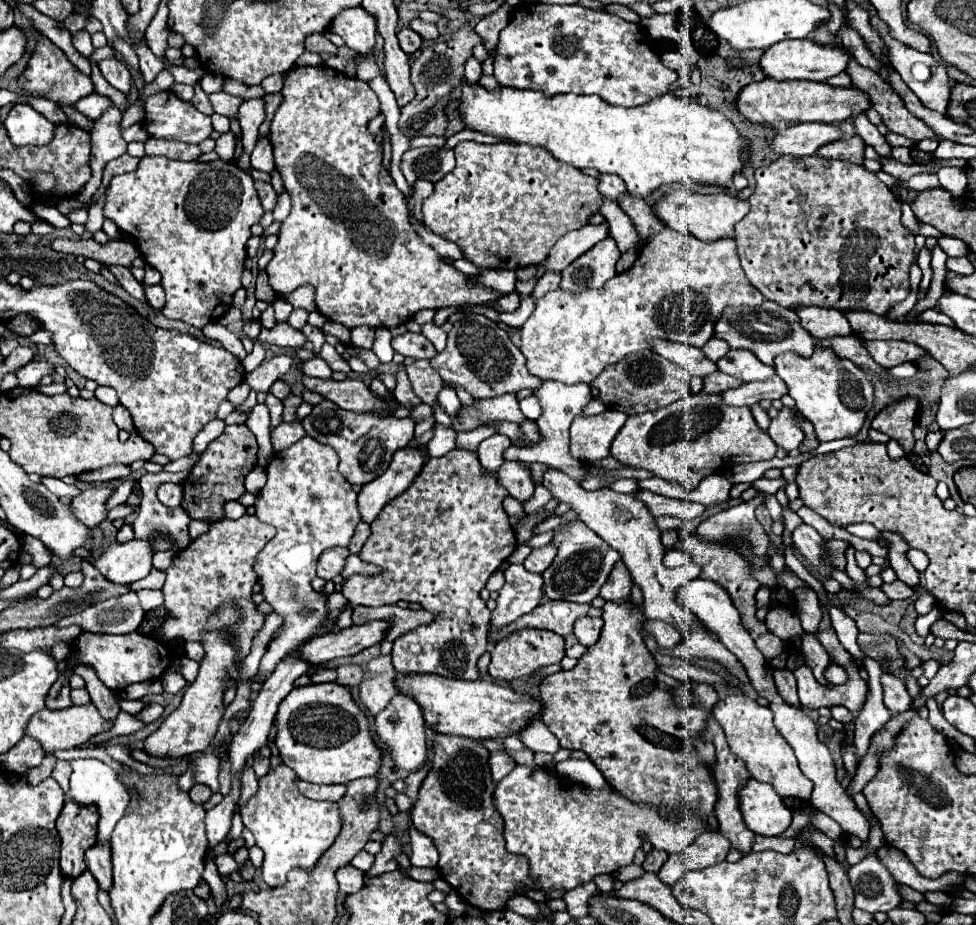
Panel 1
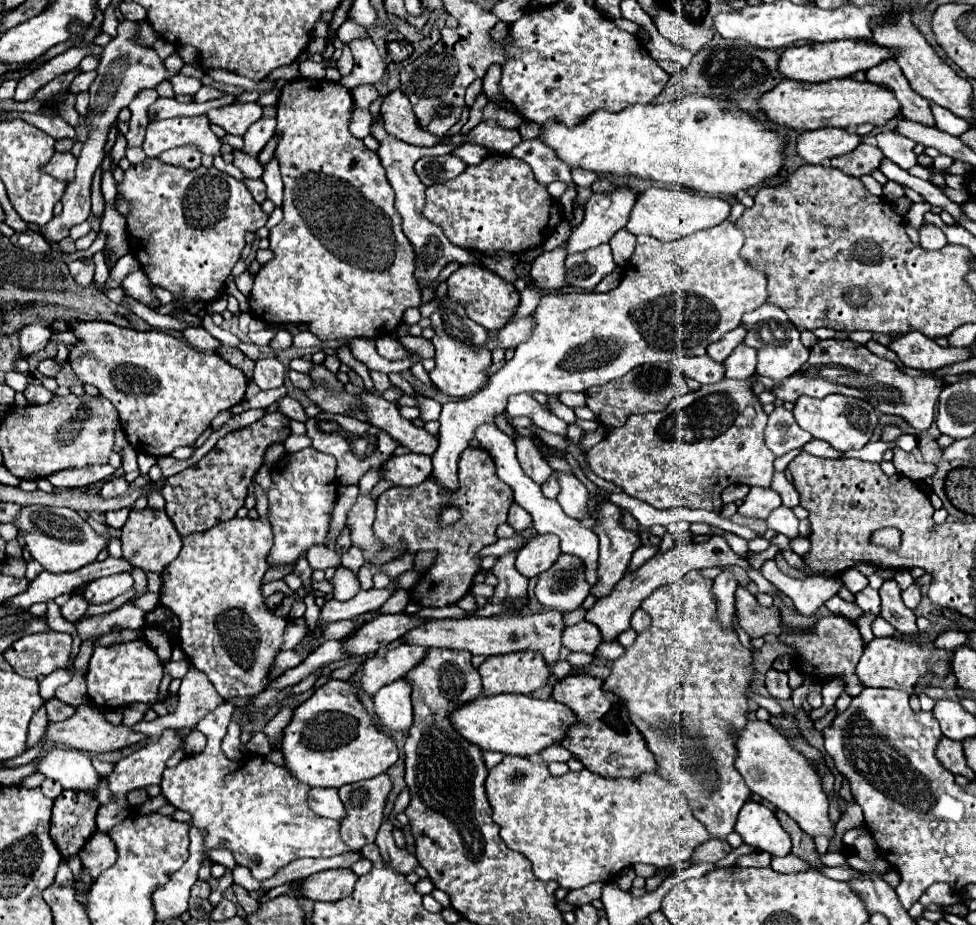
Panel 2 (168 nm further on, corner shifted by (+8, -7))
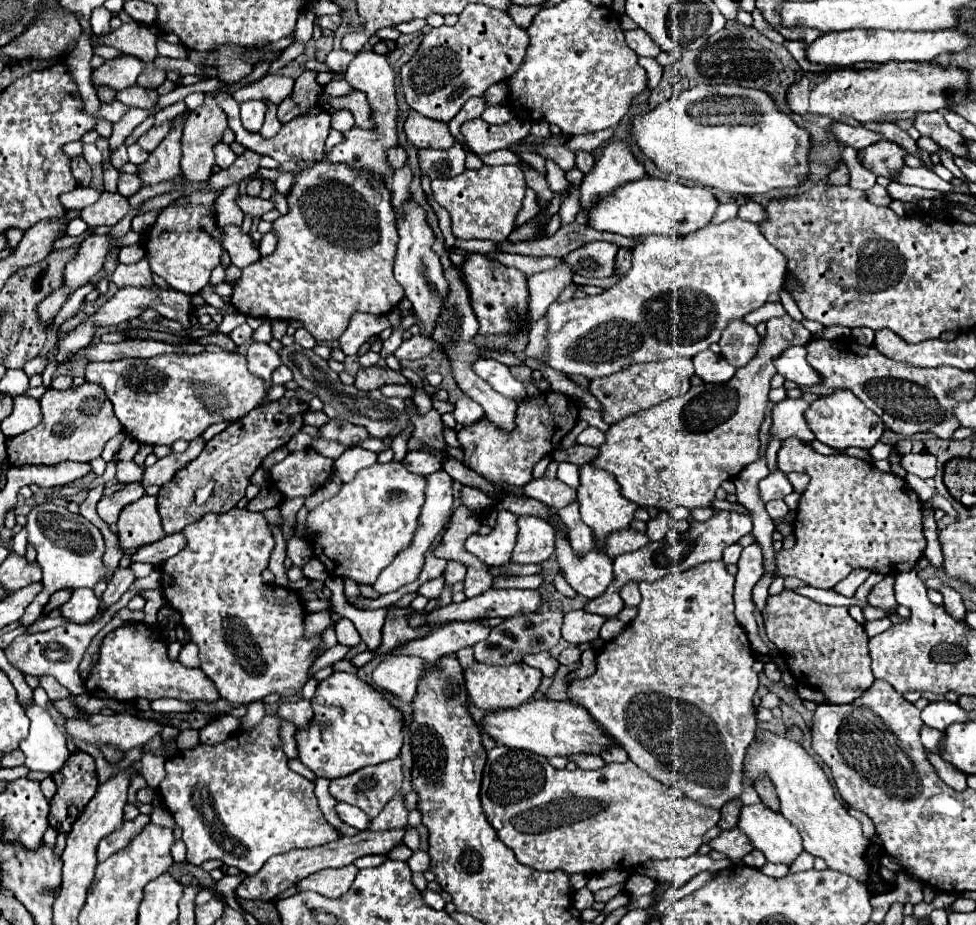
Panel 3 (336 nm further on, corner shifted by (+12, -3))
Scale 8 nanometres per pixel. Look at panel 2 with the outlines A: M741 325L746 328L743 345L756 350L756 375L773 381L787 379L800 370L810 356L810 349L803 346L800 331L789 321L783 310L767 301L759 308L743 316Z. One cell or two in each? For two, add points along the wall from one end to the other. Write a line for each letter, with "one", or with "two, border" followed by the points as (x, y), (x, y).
A: one

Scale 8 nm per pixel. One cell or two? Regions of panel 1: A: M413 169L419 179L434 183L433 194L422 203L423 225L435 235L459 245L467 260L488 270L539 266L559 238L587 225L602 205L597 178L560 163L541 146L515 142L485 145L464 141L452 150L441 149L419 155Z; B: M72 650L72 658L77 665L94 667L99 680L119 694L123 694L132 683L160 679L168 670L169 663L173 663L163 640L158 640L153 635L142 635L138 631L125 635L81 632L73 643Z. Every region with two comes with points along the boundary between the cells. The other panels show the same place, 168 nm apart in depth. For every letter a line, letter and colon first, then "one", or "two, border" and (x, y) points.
A: two, border (452, 149), (455, 166), (434, 183)
B: one

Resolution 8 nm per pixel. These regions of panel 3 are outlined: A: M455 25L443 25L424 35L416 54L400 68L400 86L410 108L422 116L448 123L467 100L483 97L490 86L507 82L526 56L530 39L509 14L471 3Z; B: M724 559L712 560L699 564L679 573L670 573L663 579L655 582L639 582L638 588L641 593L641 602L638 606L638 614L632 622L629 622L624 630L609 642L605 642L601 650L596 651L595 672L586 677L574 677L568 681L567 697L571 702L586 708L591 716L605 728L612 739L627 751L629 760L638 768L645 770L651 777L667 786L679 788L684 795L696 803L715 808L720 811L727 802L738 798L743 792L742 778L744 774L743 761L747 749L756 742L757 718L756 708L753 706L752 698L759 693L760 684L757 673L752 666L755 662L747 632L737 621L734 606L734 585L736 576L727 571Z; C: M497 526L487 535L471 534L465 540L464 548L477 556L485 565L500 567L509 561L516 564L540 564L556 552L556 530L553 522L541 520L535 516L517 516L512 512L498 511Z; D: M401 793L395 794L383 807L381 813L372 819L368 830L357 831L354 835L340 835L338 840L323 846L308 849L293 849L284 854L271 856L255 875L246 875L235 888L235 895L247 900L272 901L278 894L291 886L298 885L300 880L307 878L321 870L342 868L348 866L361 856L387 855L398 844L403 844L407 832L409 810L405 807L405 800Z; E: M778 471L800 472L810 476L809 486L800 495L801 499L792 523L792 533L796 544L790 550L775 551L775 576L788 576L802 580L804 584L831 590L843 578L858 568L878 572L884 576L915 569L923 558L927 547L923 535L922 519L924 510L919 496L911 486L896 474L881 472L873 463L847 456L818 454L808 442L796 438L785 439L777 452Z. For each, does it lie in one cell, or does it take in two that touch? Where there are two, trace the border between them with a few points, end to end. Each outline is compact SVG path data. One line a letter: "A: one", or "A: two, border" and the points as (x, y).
A: one
B: one
C: two, border (518, 516), (518, 530), (510, 556), (511, 560)
D: two, border (405, 827), (394, 827), (380, 831), (368, 829)
E: one

